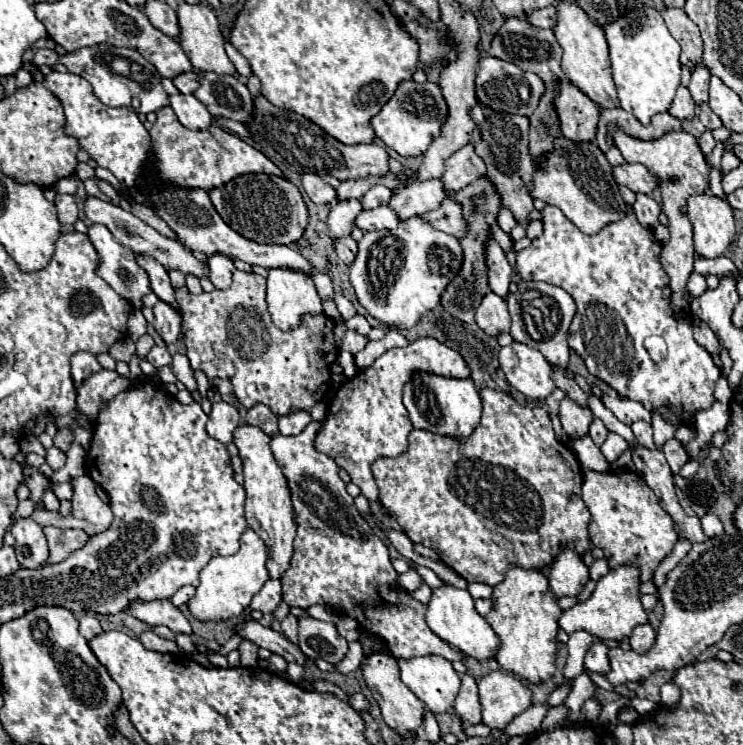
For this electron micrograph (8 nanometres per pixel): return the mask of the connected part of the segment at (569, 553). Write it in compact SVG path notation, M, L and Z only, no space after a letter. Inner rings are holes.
M563 548L549 574L551 594L557 598L577 596L587 580L589 580L589 568L585 566L583 558L571 548Z

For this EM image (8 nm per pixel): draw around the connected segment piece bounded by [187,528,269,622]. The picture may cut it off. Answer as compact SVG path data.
M249 528L241 536L241 548L233 556L215 556L209 560L209 564L201 570L199 586L195 588L195 596L187 602L187 608L193 618L203 622L219 622L239 616L251 602L251 598L263 588L263 584L269 580L269 574L265 570L267 554L265 544L261 538Z

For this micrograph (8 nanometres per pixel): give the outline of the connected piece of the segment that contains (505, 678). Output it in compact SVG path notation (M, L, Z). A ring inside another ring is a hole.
M489 672L479 680L483 724L505 728L517 714L531 706L531 692L523 680L509 672Z

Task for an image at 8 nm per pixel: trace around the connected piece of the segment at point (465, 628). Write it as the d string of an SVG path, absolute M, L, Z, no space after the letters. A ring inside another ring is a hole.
M441 586L441 588L433 590L433 596L427 604L425 618L427 618L429 628L439 638L453 644L455 648L459 648L469 658L475 658L479 662L489 662L499 648L499 636L489 626L489 622L475 610L473 598L467 590L459 590L459 588L453 588L453 586Z

